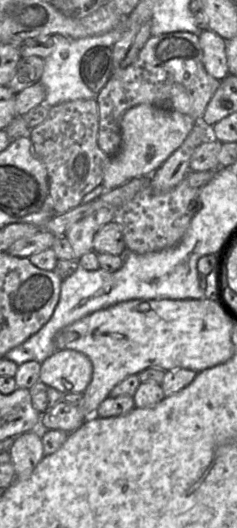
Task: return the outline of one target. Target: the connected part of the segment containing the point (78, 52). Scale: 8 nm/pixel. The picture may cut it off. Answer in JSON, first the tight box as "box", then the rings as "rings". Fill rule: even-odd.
{"box":[40,17,127,107],"rings":[[[127,17],[126,20],[123,20],[120,23],[119,27],[105,34],[80,39],[70,39],[68,42],[61,42],[56,50],[45,59],[45,68],[40,79],[40,82],[46,89],[46,98],[42,104],[53,107],[64,102],[78,99],[96,99],[97,95],[87,87],[81,78],[80,62],[90,49],[96,47],[112,48],[113,45],[121,39],[126,28]]]}

